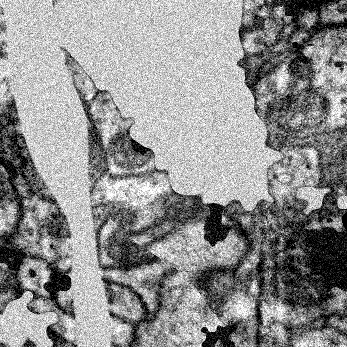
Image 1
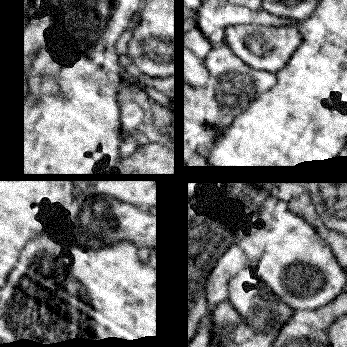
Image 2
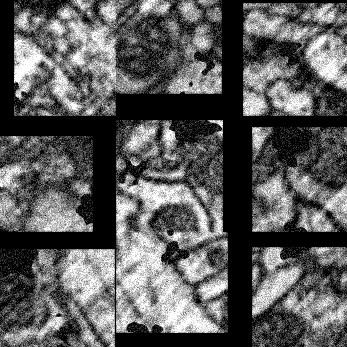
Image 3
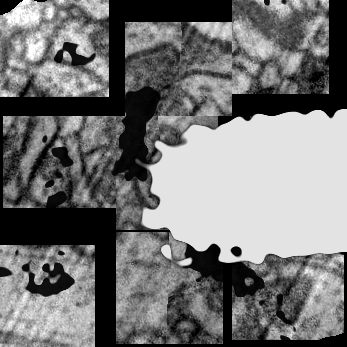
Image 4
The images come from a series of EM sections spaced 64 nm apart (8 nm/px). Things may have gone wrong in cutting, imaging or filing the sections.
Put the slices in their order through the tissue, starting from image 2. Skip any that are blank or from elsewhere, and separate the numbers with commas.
2, 4, 3, 1

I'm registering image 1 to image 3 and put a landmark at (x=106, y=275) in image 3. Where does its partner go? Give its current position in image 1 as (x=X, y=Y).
(x=200, y=254)

